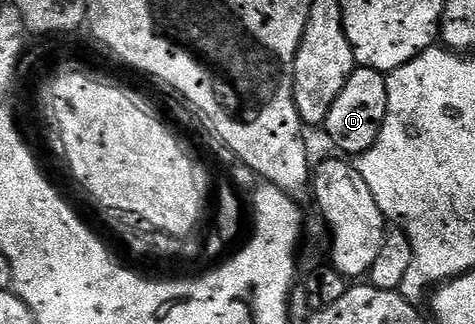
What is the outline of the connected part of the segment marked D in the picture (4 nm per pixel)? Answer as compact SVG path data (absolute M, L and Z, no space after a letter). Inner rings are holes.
M356 66L345 81L341 93L337 93L337 101L333 101L333 106L329 108L327 119L321 127L322 130L327 130L327 135L331 138L332 145L339 150L336 152L340 156L358 157L377 141L388 109L387 75L382 71Z

